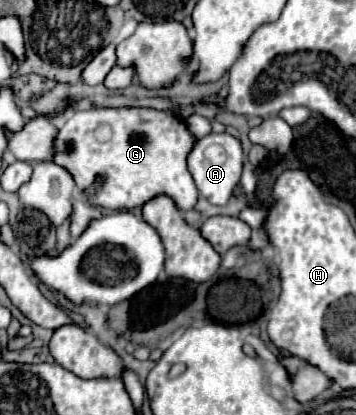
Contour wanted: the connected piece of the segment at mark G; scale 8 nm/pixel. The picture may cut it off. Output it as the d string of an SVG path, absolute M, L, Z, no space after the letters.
M91 108L79 110L71 114L65 124L59 128L55 136L55 148L63 148L63 144L71 144L71 152L55 152L55 164L67 168L71 172L75 186L79 192L85 192L95 184L99 176L103 176L103 184L95 190L95 196L89 198L89 204L109 208L109 210L131 210L135 206L143 206L157 194L167 194L175 200L181 212L187 212L197 202L197 188L187 170L187 154L193 148L195 138L187 130L185 122L169 116L167 112L153 108Z

